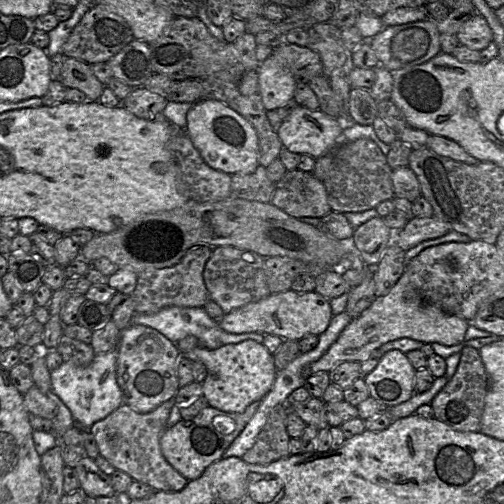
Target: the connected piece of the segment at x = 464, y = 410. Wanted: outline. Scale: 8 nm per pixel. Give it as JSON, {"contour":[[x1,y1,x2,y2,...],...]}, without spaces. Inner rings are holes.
{"contour":[[470,346,464,347,454,375,430,402,434,411,433,417,457,431,479,431,488,389,489,378,479,350]]}

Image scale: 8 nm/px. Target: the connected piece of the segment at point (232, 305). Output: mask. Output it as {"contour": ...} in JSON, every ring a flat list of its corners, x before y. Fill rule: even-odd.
{"contour":[[218,246,214,248,207,261,203,277,210,299,215,301,225,314,249,303,257,302,271,294,265,272,265,257,233,246]]}

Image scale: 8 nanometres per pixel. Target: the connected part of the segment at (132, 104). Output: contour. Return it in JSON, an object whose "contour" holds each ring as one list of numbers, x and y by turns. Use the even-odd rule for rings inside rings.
{"contour":[[144,87,133,88,122,101,122,105,132,114,143,119,160,117,167,104,164,95,152,92]]}

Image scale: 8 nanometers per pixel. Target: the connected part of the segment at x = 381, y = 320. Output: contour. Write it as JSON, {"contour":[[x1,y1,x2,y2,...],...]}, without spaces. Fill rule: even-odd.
{"contour":[[404,272,388,293,378,296,366,310,352,319,319,360,307,366,307,378,322,371,330,372,345,361,361,363,374,350,401,338,413,339,423,344,456,345,464,341,468,327,467,320,423,301,411,284,408,274]]}

